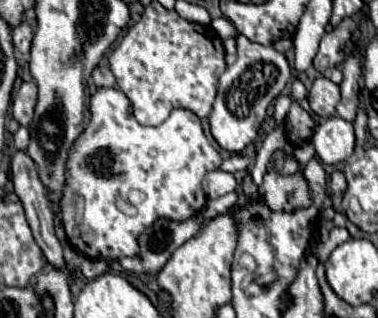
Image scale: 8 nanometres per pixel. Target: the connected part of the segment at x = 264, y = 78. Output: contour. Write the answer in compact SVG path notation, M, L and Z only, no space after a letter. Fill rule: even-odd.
M214 19L212 29L218 35L232 35L236 39L236 61L220 77L214 109L208 117L210 131L224 151L240 153L256 139L268 105L282 93L292 77L292 71L284 53L276 51L274 47L250 43L244 35L236 31L236 27L228 19Z

